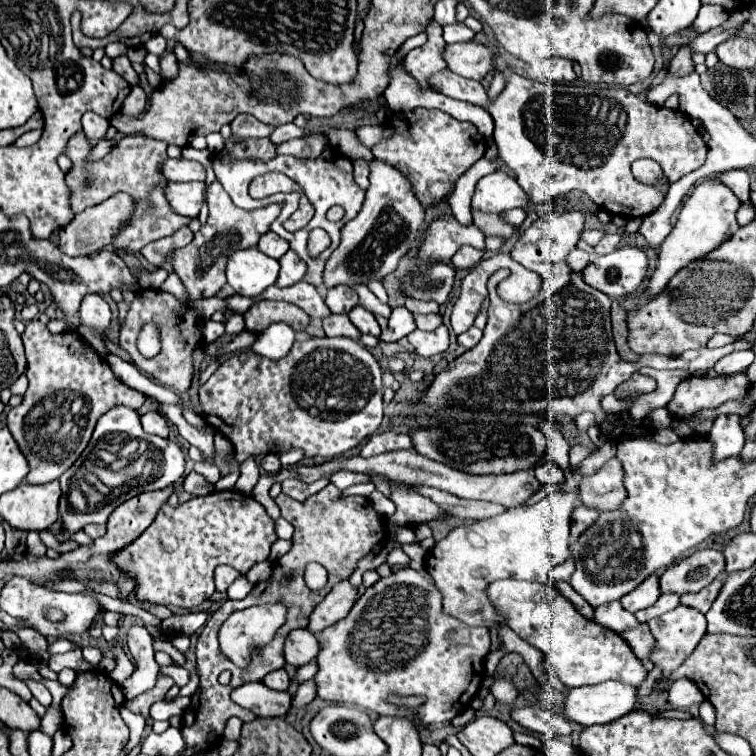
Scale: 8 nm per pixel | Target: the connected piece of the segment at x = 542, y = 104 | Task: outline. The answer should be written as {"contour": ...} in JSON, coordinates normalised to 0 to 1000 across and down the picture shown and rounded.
{"contour":[[[677,98],[669,106],[669,116],[653,135],[646,138],[643,146],[653,159],[653,188],[661,209],[680,225],[683,238],[709,270],[722,270],[738,257],[765,249],[780,257],[791,272],[799,272],[810,283],[820,283],[825,288],[857,286],[878,267],[878,257],[868,246],[844,241],[833,228],[833,217],[844,209],[862,209],[876,220],[881,238],[892,243],[902,233],[923,225],[937,201],[926,175],[915,167],[907,151],[899,146],[884,146],[878,140],[862,140],[825,116],[722,114]]]}

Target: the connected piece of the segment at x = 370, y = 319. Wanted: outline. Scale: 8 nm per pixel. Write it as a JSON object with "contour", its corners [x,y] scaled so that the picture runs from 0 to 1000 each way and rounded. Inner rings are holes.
{"contour":[[[468,405],[463,410],[460,421],[476,437],[476,442],[492,442],[492,444],[500,444],[503,442],[503,431],[500,431],[495,415],[487,413],[481,405]]]}

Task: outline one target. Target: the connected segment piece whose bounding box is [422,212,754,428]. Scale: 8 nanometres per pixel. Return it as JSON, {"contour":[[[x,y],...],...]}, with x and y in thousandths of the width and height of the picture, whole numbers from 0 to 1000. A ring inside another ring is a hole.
{"contour":[[[730,280],[730,283],[725,283],[725,288],[706,294],[701,304],[688,310],[685,320],[677,328],[677,341],[717,368],[714,389],[693,402],[667,399],[659,392],[656,381],[659,381],[659,373],[669,368],[669,362],[656,360],[646,373],[646,384],[648,384],[646,426],[643,426],[643,437],[640,437],[635,455],[627,458],[624,463],[614,466],[603,476],[598,476],[595,484],[574,500],[569,516],[558,526],[558,532],[563,537],[571,537],[577,542],[577,540],[587,540],[593,534],[624,537],[624,540],[635,540],[640,534],[640,540],[651,540],[651,542],[706,545],[706,548],[717,548],[720,542],[728,540],[728,542],[754,550],[754,553],[762,553],[770,545],[786,545],[788,563],[802,566],[804,548],[799,548],[799,542],[794,542],[794,529],[799,521],[812,519],[836,492],[841,492],[849,485],[868,487],[868,489],[897,487],[897,489],[913,489],[913,492],[939,489],[947,481],[947,476],[952,476],[955,471],[960,471],[971,463],[995,463],[997,452],[976,447],[974,452],[960,455],[958,460],[947,460],[947,463],[926,460],[926,463],[910,463],[899,471],[851,468],[841,479],[823,476],[817,471],[812,450],[810,450],[807,394],[799,386],[778,378],[772,373],[770,362],[759,360],[749,347],[754,331],[762,328],[770,299],[772,299],[772,280],[743,280],[743,283]]]}

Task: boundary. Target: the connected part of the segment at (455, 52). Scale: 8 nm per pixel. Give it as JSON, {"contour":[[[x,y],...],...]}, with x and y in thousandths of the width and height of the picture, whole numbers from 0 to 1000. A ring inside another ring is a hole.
{"contour":[[[627,53],[593,58],[587,66],[587,79],[598,95],[624,106],[638,106],[643,98],[656,95],[653,69],[643,58],[632,58]]]}

